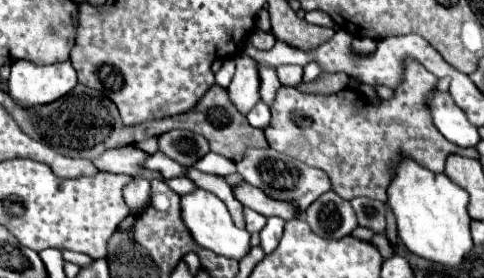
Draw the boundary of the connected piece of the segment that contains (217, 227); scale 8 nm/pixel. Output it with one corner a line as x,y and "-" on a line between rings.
194,189
192,193
186,193
180,197
180,209
182,209
182,221
190,229
194,241
218,255
232,257
232,259
242,259
250,251
250,233
244,229
238,229
230,213
224,205
222,199
218,199
214,193
204,191
204,189

